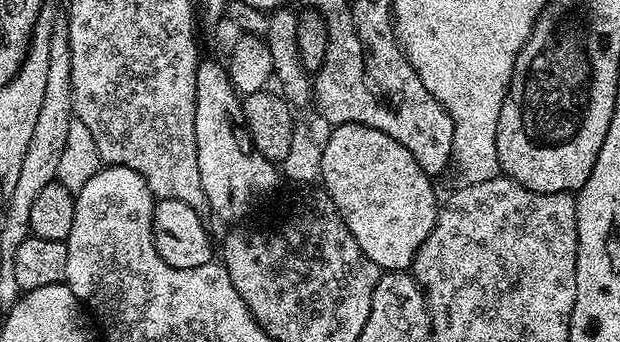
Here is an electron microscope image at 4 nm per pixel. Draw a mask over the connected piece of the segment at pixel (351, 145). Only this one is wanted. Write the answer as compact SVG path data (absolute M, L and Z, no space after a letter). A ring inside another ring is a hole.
M335 124L329 129L330 137L324 140L322 144L322 174L320 184L323 184L325 195L330 197L330 201L334 203L334 210L340 214L340 218L348 226L348 230L352 234L352 238L356 238L356 242L360 246L360 250L364 250L364 254L372 262L376 262L379 268L392 272L400 272L409 269L414 262L414 256L420 250L420 246L424 242L424 238L428 238L428 234L432 230L432 226L438 217L438 209L440 200L434 197L434 188L431 177L427 176L424 169L418 165L416 158L412 158L412 154L407 148L402 146L400 142L394 141L388 132L381 132L375 128L370 128L367 124Z

